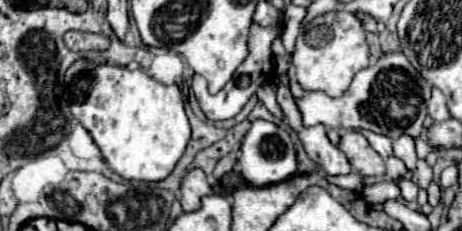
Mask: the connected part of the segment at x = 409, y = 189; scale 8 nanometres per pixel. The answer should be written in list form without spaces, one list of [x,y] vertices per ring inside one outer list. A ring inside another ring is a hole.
[[[400,179],[400,181],[398,181],[398,187],[400,187],[400,195],[402,195],[402,199],[406,199],[406,201],[416,201],[418,185],[416,185],[414,181]]]

